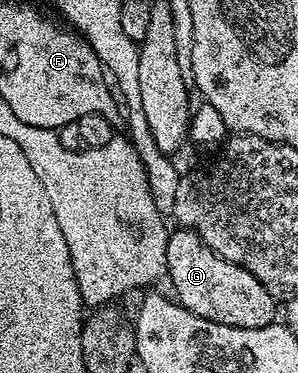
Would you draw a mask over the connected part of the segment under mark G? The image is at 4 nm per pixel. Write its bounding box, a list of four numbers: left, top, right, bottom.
[165,229,277,328]

